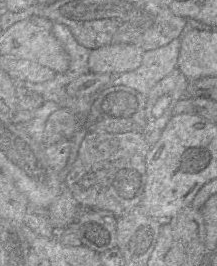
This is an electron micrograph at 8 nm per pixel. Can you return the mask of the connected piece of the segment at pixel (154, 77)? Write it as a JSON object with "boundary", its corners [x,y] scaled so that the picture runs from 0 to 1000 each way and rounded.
{"boundary":[[[829,147],[664,195],[650,241],[613,267],[525,289],[512,323],[585,323],[673,361],[696,335],[816,248]]]}

